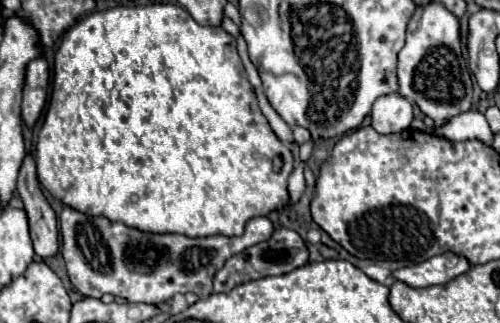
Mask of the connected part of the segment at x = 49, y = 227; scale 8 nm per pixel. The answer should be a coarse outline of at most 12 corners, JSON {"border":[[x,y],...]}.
{"border":[[31,155],[17,193],[29,217],[35,253],[57,255],[55,211],[39,189]]}

